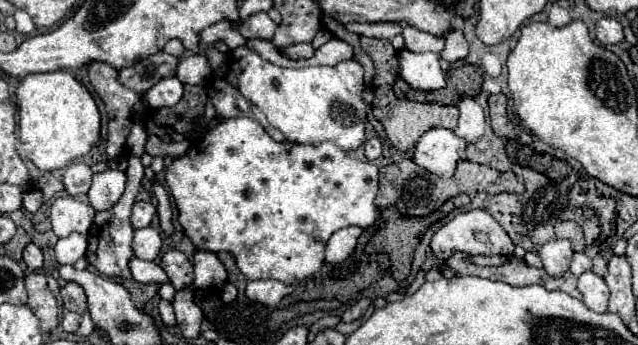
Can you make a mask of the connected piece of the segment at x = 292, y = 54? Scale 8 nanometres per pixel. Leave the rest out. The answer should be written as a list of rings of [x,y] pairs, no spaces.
[[[295,43],[287,49],[283,49],[283,55],[287,55],[289,59],[305,59],[311,57],[315,53],[315,49],[311,47],[311,43]]]

